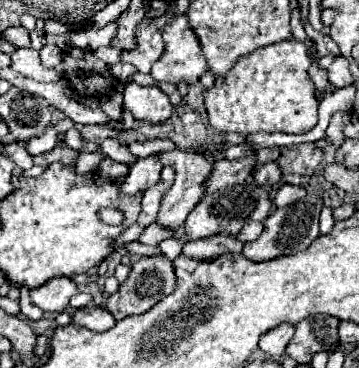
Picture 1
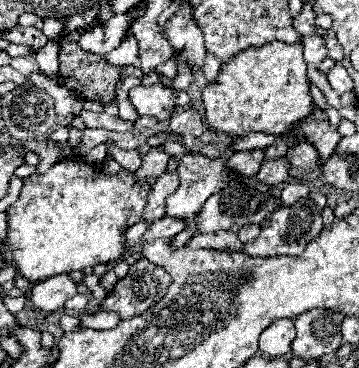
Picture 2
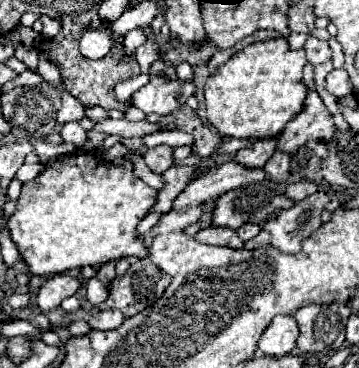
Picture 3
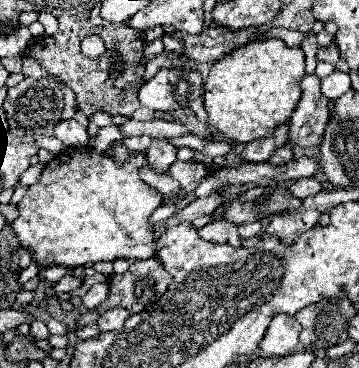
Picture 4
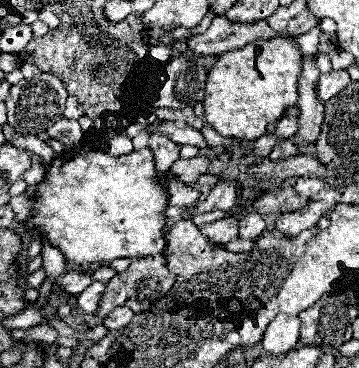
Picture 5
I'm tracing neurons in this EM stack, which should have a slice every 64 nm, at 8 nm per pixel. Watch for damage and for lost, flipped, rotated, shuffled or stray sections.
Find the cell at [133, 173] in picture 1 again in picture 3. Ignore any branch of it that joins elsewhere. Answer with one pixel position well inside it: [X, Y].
[160, 158]

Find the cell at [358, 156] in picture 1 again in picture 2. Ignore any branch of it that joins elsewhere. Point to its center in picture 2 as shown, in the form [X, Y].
[358, 144]

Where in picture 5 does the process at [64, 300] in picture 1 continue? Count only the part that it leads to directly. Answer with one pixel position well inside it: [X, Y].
[74, 282]

